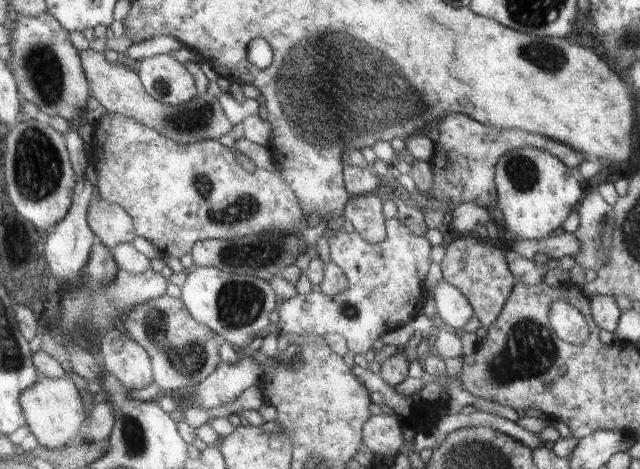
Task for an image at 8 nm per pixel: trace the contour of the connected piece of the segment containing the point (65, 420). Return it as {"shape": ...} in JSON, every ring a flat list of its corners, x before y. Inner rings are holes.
{"shape":[[46,377,32,390,25,391,21,400,29,419,29,427,36,435,40,445,51,450,61,450,79,441,80,427,84,421,82,393,71,379]]}

